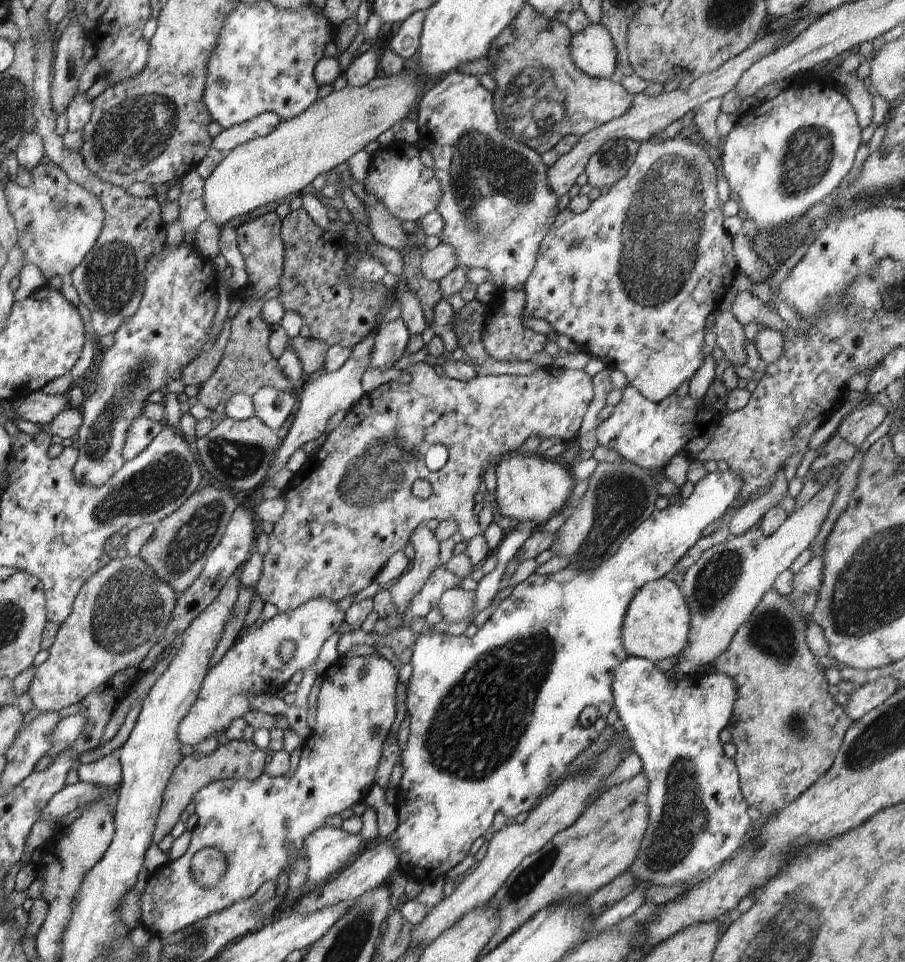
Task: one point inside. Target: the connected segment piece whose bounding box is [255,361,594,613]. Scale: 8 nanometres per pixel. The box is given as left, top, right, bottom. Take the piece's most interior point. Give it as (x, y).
(350, 508)

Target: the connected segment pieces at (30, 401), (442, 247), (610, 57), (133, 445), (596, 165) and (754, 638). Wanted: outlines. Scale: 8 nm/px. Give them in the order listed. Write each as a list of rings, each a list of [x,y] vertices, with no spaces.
[[[38,390],[13,399],[11,404],[17,416],[41,426],[50,425],[62,410],[66,410],[70,402],[67,393],[49,396]]]
[[[440,244],[436,249],[427,251],[421,258],[424,278],[439,282],[458,267],[458,258],[450,244]]]
[[[589,23],[583,32],[572,34],[568,54],[574,66],[587,76],[596,79],[617,76],[617,53],[608,30],[601,23]]]
[[[143,414],[134,418],[128,432],[126,432],[126,443],[122,450],[124,461],[133,460],[136,456],[142,454],[165,426],[164,422],[149,420]]]
[[[631,139],[606,140],[588,160],[584,174],[592,188],[608,188],[622,180],[634,160],[640,143]]]
[[[770,588],[750,618],[738,628],[730,646],[712,662],[717,673],[730,676],[730,680],[736,684],[738,696],[727,727],[732,734],[731,742],[737,748],[732,760],[736,764],[744,799],[762,815],[770,816],[783,810],[826,774],[832,767],[848,728],[853,724],[844,708],[836,704],[834,696],[828,692],[825,668],[818,666],[818,657],[808,648],[808,621],[806,616],[792,608],[786,596]]]

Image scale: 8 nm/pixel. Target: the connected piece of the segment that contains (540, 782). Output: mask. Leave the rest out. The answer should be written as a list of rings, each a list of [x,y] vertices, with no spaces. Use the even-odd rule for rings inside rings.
[[[732,470],[708,472],[696,483],[689,498],[682,499],[682,502],[676,506],[669,505],[664,510],[655,509],[650,517],[622,542],[618,552],[608,558],[602,566],[598,566],[595,570],[588,570],[588,572],[567,567],[551,576],[540,576],[536,573],[530,575],[527,580],[514,588],[508,598],[500,602],[500,606],[493,612],[494,614],[472,638],[467,638],[465,635],[448,636],[448,634],[432,630],[432,627],[427,625],[423,628],[416,640],[410,660],[412,676],[406,688],[406,706],[410,714],[410,736],[408,736],[406,748],[401,753],[402,762],[400,764],[404,768],[404,774],[400,778],[395,804],[398,828],[389,837],[394,840],[394,844],[398,848],[399,870],[408,880],[416,879],[419,884],[424,886],[434,883],[440,876],[446,878],[450,870],[469,856],[472,844],[481,836],[488,836],[488,830],[490,830],[497,812],[501,812],[508,820],[508,818],[517,817],[522,812],[532,811],[537,806],[538,796],[541,796],[546,788],[558,784],[560,776],[568,770],[570,764],[574,762],[574,758],[578,754],[582,754],[586,746],[590,746],[594,740],[598,740],[600,732],[607,726],[608,714],[614,706],[612,680],[614,680],[616,668],[628,657],[624,650],[624,644],[622,644],[622,624],[624,624],[626,612],[629,612],[630,602],[642,586],[666,577],[666,574],[674,569],[678,560],[700,540],[703,530],[709,524],[719,521],[728,512],[728,508],[738,500],[740,492],[742,492],[742,476],[738,476],[738,472],[732,472]],[[588,706],[597,708],[598,720],[586,728],[580,724],[579,717]]]

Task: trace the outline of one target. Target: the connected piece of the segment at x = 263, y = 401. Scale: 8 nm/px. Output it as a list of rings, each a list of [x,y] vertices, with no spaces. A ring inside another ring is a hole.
[[[270,387],[260,388],[251,398],[254,402],[255,417],[276,432],[296,406],[295,394],[286,394]]]

